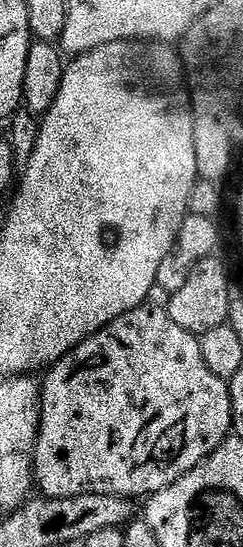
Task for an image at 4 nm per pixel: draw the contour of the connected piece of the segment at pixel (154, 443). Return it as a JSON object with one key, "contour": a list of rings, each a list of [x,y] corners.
{"contour":[[[142,305],[140,307],[136,307],[133,311],[128,311],[127,313],[123,313],[123,317],[119,317],[115,321],[111,321],[102,331],[97,331],[94,335],[89,336],[88,339],[85,339],[80,343],[77,348],[71,353],[67,353],[63,358],[58,359],[56,363],[52,364],[44,372],[45,380],[42,378],[39,383],[39,426],[36,430],[36,440],[35,446],[32,448],[31,452],[31,460],[32,460],[32,478],[35,480],[36,490],[39,489],[41,491],[40,494],[44,496],[46,499],[66,499],[67,497],[79,497],[80,495],[119,495],[123,499],[132,500],[134,498],[133,495],[142,495],[142,497],[148,497],[154,495],[155,492],[161,491],[164,487],[170,487],[175,480],[179,477],[183,477],[190,471],[192,467],[198,467],[202,461],[208,455],[212,455],[214,451],[217,450],[218,447],[221,446],[223,442],[223,436],[221,436],[221,415],[223,419],[223,403],[217,400],[217,395],[212,391],[211,388],[208,387],[207,384],[201,380],[201,371],[202,368],[199,366],[198,360],[194,358],[192,359],[189,354],[194,354],[195,347],[192,347],[192,343],[195,343],[194,336],[180,331],[177,327],[174,327],[172,323],[166,321],[164,318],[161,319],[157,315],[152,315],[151,312],[148,311],[148,306]]]}

